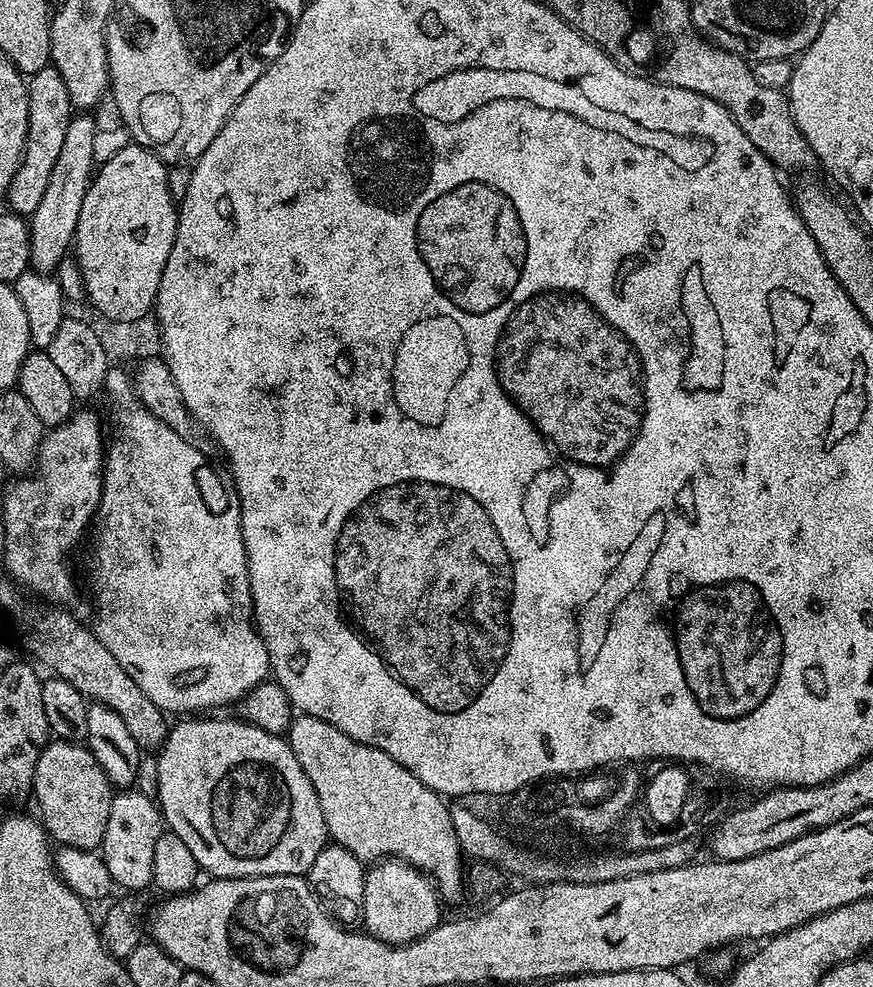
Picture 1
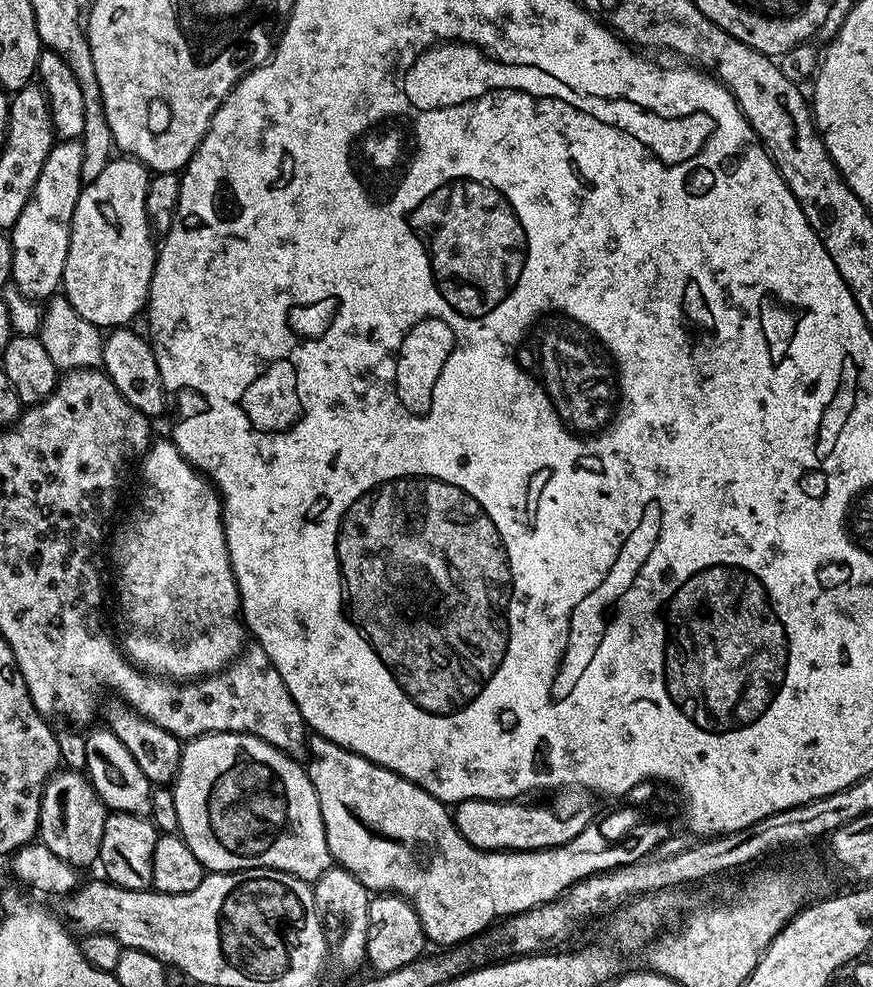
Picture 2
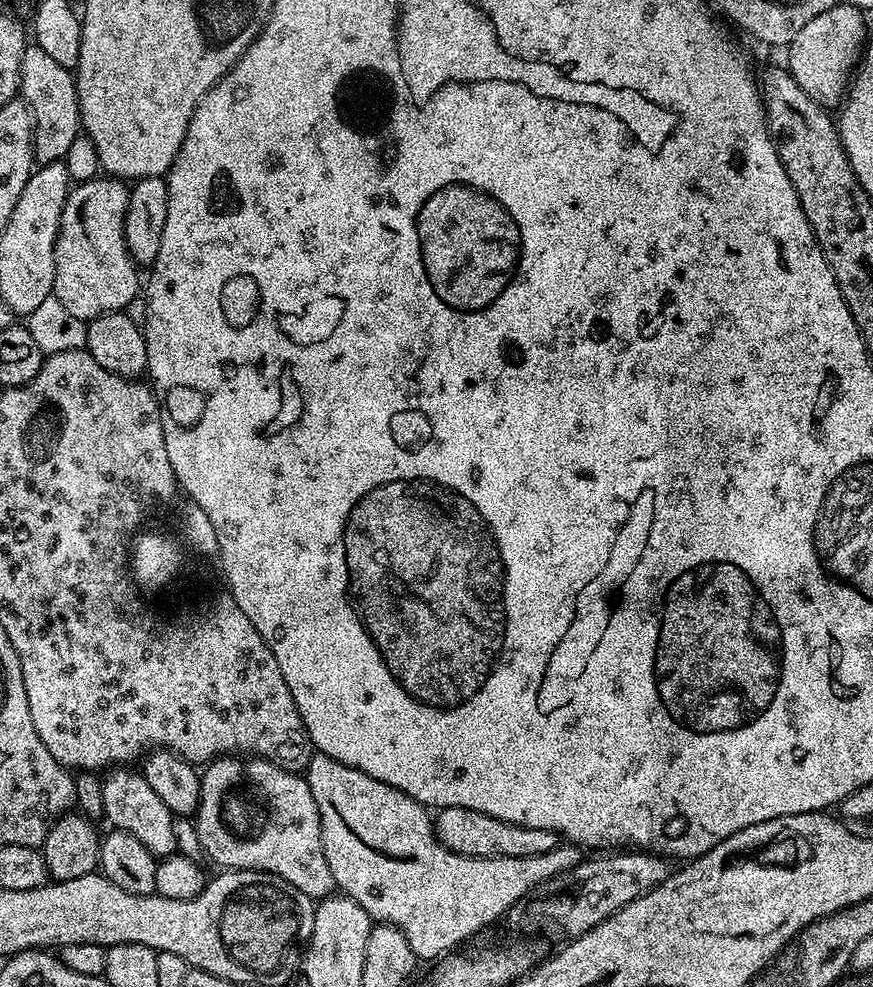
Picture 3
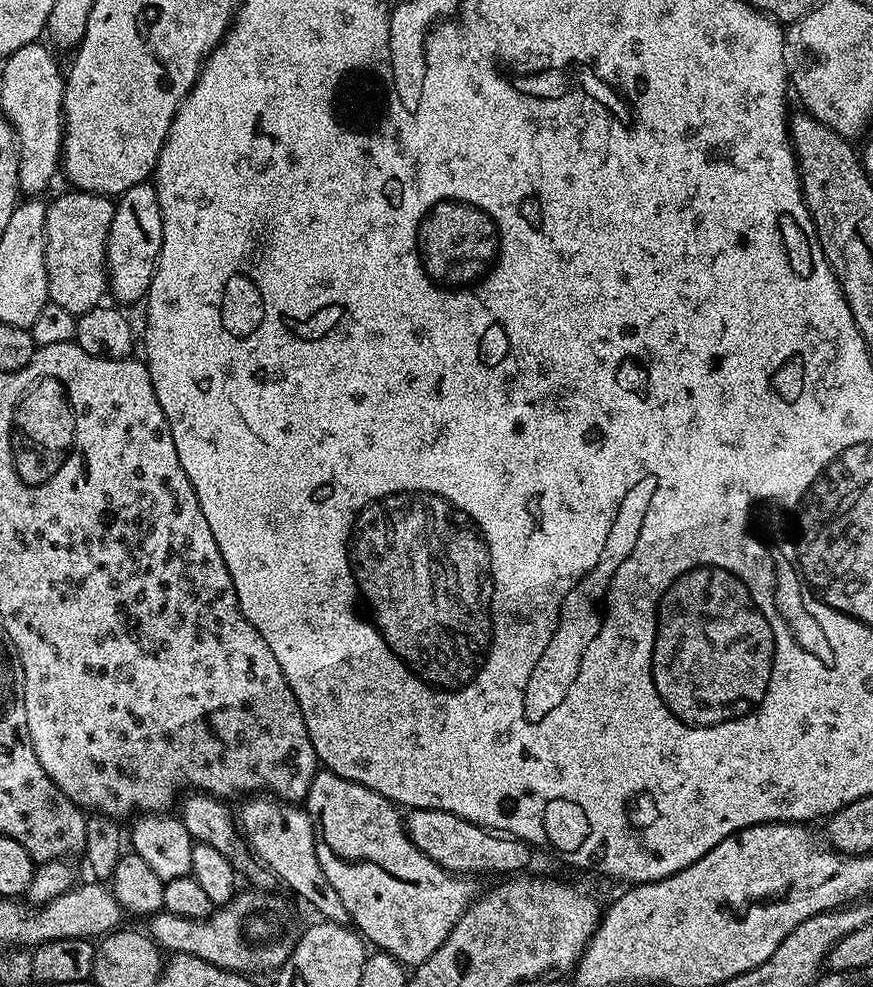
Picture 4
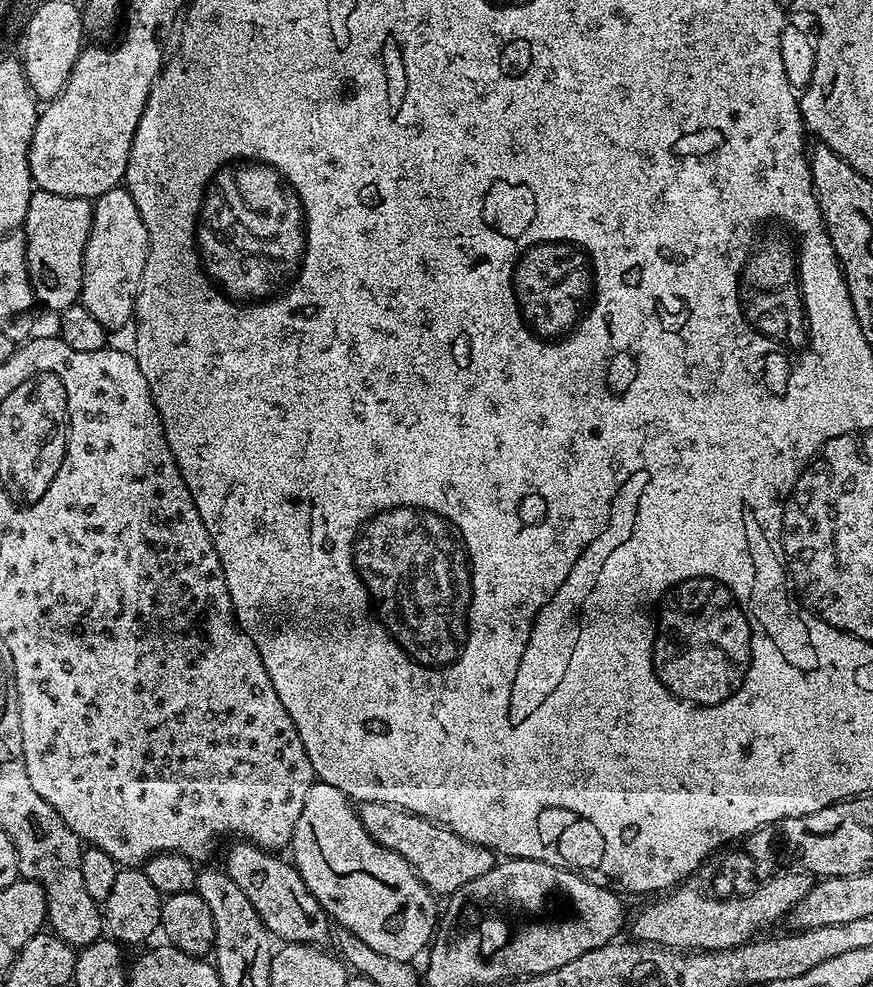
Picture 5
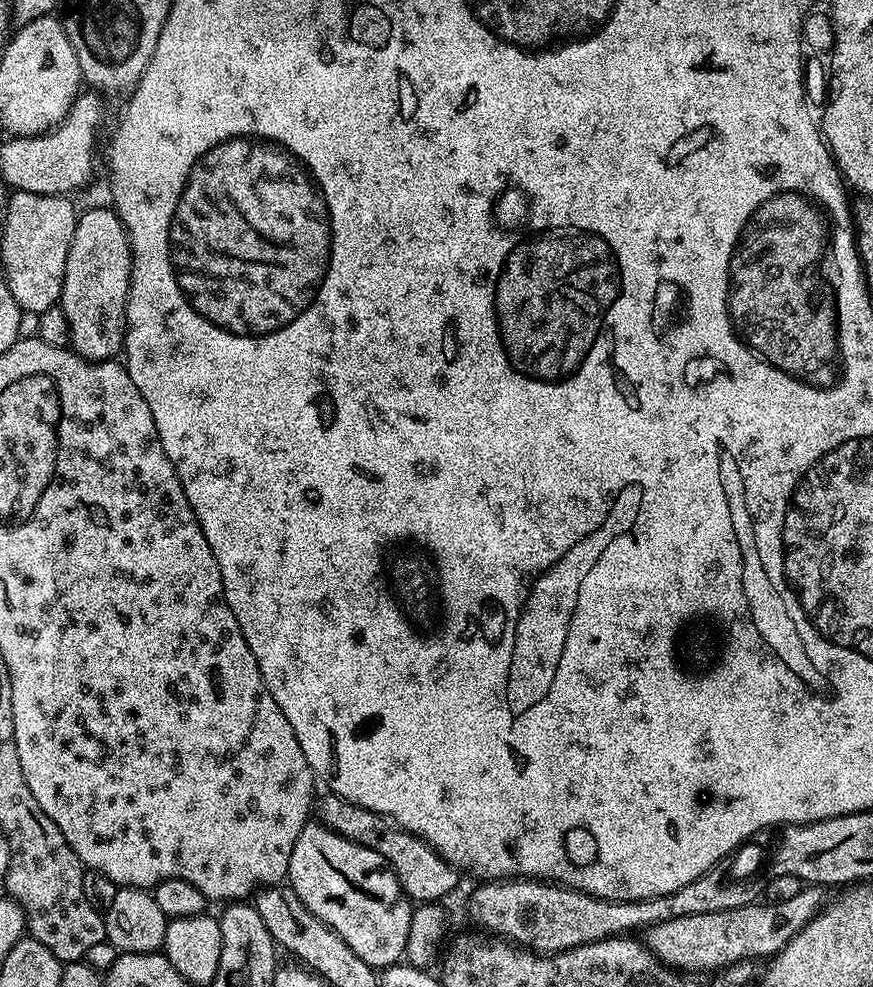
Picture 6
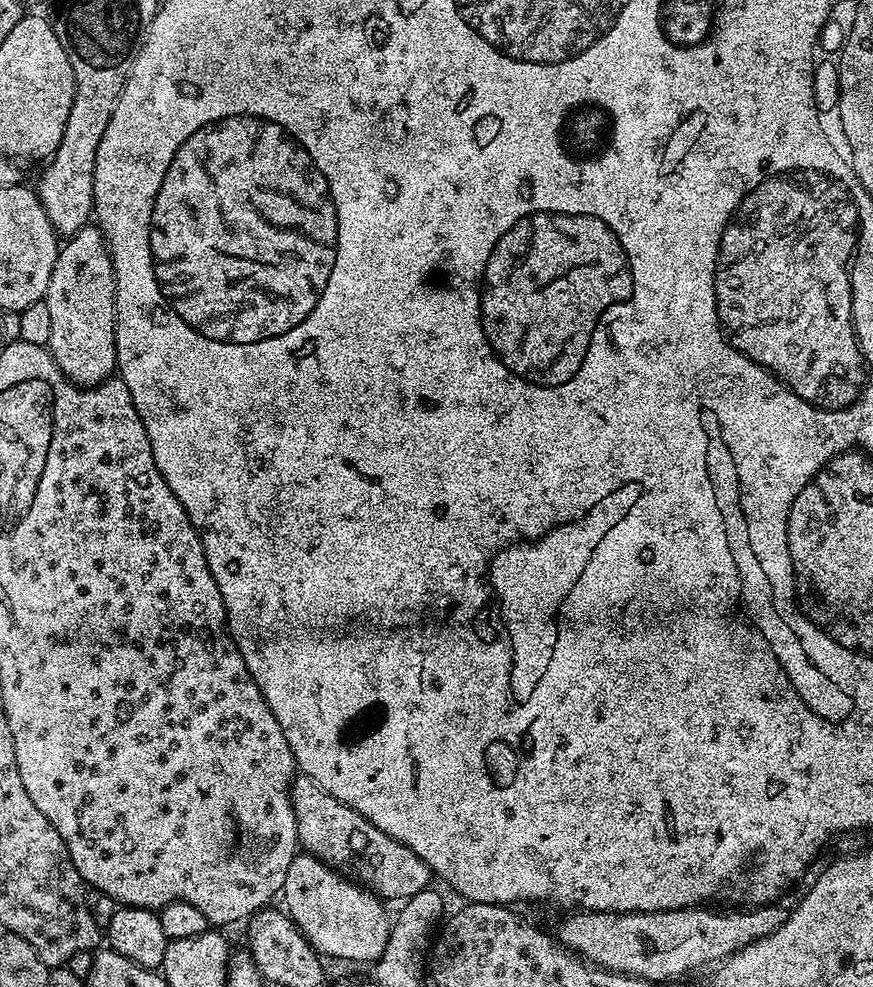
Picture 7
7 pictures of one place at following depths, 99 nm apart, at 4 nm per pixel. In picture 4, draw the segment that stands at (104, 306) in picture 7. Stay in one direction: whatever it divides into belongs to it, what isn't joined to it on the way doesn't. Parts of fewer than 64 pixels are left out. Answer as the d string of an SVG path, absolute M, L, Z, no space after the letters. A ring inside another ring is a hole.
M145 182L130 186L115 201L112 221L108 226L108 241L104 246L104 263L108 277L107 291L120 306L143 301L156 269L156 255L160 253L162 240L162 220L160 207L156 202L156 190L151 183Z

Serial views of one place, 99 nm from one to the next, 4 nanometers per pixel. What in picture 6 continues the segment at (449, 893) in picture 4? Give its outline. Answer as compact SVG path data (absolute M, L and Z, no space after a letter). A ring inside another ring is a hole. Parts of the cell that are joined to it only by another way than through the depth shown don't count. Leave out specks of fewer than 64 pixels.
M309 822L298 834L298 842L294 842L294 854L290 854L286 880L294 894L302 898L304 905L318 918L322 918L326 926L333 928L346 942L346 946L350 946L350 950L354 950L354 954L358 954L358 958L362 958L362 962L371 968L386 969L407 953L414 904L402 890L392 869L384 863L382 854L347 840L323 822Z

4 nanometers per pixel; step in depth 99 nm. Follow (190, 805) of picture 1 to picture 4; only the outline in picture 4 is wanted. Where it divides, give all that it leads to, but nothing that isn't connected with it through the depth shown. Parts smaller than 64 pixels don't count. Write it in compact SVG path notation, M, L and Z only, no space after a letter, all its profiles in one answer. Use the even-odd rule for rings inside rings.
M256 794L244 802L240 816L238 812L238 827L252 855L294 895L301 896L310 907L317 908L325 921L348 924L348 911L346 906L342 906L342 898L338 898L334 886L330 886L326 874L322 874L322 868L318 866L316 837L307 811L271 794Z

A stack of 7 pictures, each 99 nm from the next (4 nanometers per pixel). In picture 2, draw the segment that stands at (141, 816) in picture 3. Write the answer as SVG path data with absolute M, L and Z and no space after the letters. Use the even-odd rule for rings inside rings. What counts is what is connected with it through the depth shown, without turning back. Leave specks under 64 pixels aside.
M101 726L93 727L86 736L86 766L84 772L88 781L94 786L98 798L105 808L112 812L129 812L135 816L142 816L151 813L151 796L154 785L142 774L138 762L134 762L134 757L130 750L114 734L111 728Z

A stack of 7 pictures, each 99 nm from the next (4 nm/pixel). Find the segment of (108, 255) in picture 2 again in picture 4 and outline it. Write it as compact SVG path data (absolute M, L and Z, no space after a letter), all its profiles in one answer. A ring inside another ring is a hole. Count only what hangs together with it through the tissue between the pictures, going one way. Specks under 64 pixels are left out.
M68 190L57 200L48 200L44 218L44 266L48 279L48 298L73 317L97 307L106 296L108 277L104 246L112 221L113 201L92 192Z

